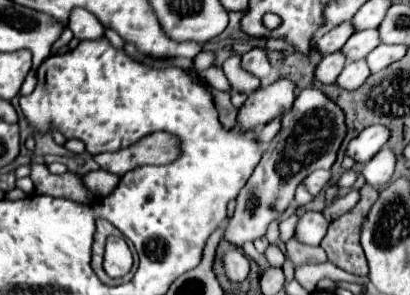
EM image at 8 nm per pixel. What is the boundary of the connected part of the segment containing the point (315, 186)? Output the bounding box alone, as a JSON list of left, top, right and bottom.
[304,171,332,195]

